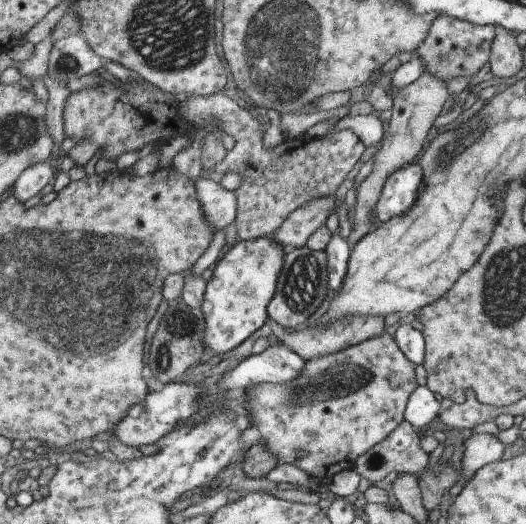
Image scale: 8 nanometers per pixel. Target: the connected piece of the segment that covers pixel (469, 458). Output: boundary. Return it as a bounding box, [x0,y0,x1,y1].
[461,434,502,478]

